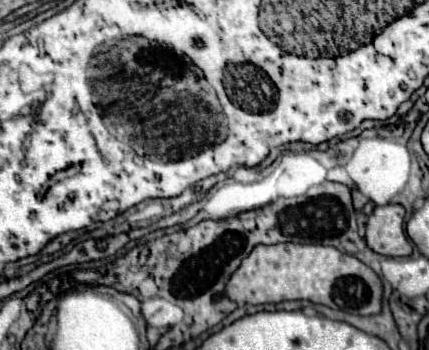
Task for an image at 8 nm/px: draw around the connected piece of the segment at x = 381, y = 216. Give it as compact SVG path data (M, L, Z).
M397 204L377 206L373 214L367 218L367 234L365 234L367 246L381 256L393 258L409 256L413 248L403 232L403 218L405 218L403 206Z

